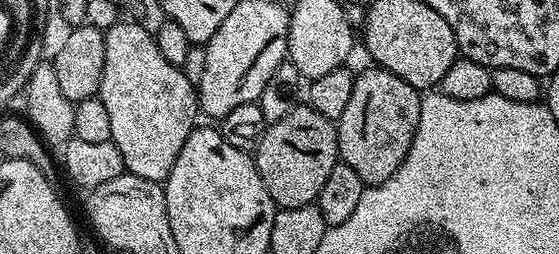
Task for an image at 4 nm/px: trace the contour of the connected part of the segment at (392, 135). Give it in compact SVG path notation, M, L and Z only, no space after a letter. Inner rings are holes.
M378 65L368 66L368 71L359 71L355 76L353 94L349 97L349 106L337 121L339 132L339 158L348 163L361 177L364 185L385 182L397 173L397 169L405 161L409 149L413 145L413 137L417 133L417 125L421 117L421 93L413 85L401 81L393 73L389 73Z

